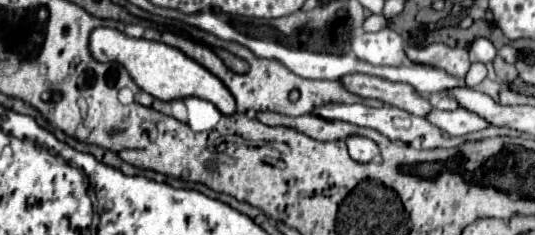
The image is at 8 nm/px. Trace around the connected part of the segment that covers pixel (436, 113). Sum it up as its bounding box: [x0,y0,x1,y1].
[427,106,491,136]

